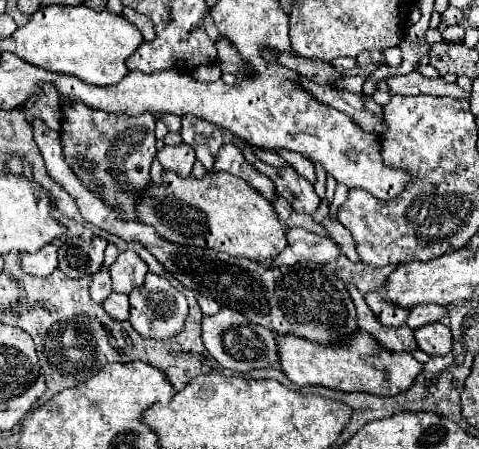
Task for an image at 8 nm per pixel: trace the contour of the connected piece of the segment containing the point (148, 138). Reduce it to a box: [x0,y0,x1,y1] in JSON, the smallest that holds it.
[60,102,156,220]

